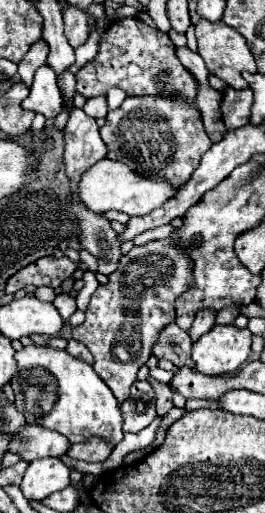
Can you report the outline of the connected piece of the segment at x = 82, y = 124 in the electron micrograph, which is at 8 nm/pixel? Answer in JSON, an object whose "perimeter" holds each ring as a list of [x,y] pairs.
{"perimeter":[[[68,106],[68,122],[64,128],[64,164],[66,174],[70,178],[70,190],[74,200],[76,196],[76,184],[92,164],[106,158],[106,144],[100,140],[98,124],[94,118],[86,116],[82,108]]]}

